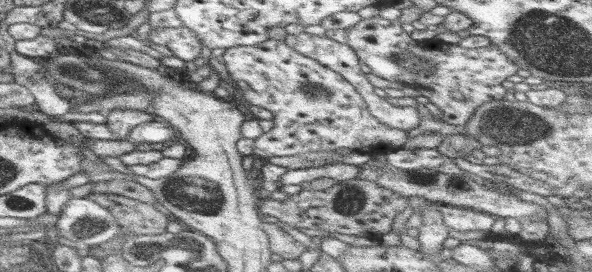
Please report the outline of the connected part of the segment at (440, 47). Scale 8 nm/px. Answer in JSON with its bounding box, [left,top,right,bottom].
[325,16,517,126]

